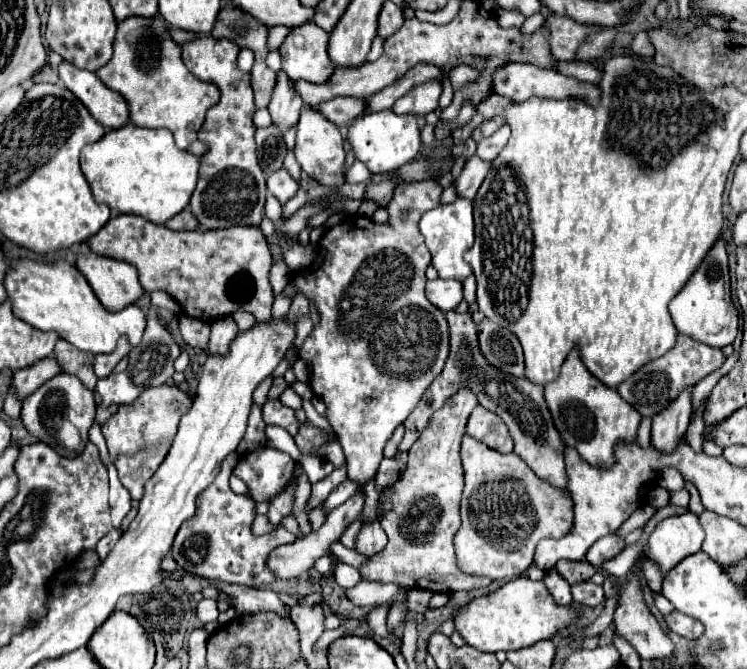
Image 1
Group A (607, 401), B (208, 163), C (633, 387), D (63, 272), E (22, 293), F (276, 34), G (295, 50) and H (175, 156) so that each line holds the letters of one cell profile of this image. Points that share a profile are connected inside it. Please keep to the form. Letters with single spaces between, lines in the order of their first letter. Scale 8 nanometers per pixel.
A
B
C
D E
F
G
H

